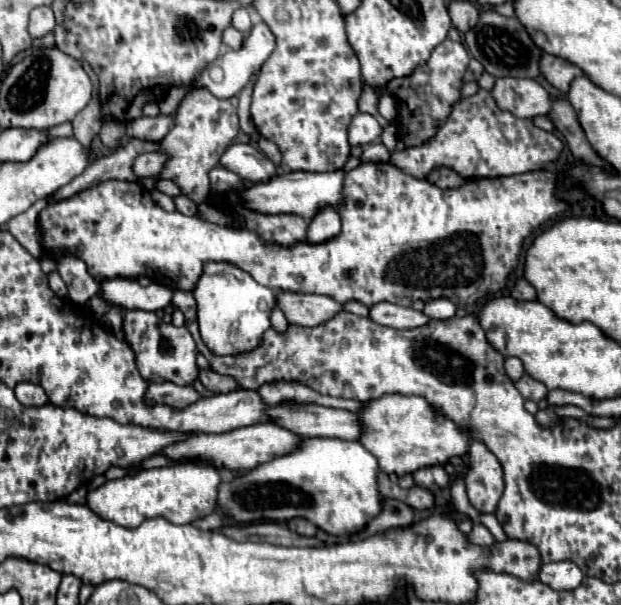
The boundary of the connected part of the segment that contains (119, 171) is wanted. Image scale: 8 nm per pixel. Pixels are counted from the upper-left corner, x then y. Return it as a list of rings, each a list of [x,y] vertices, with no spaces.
[[[129,137],[123,147],[119,147],[117,151],[113,151],[107,157],[99,157],[97,161],[93,161],[81,175],[77,175],[77,179],[73,179],[65,187],[61,187],[61,191],[55,191],[55,195],[51,199],[67,199],[105,179],[137,181],[137,177],[133,173],[133,163],[135,163],[137,155],[159,151],[159,147],[161,147],[159,141]]]

